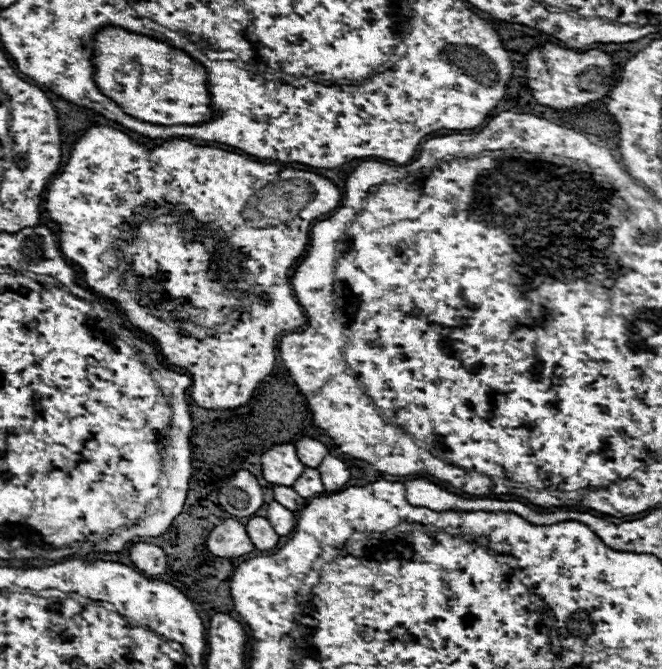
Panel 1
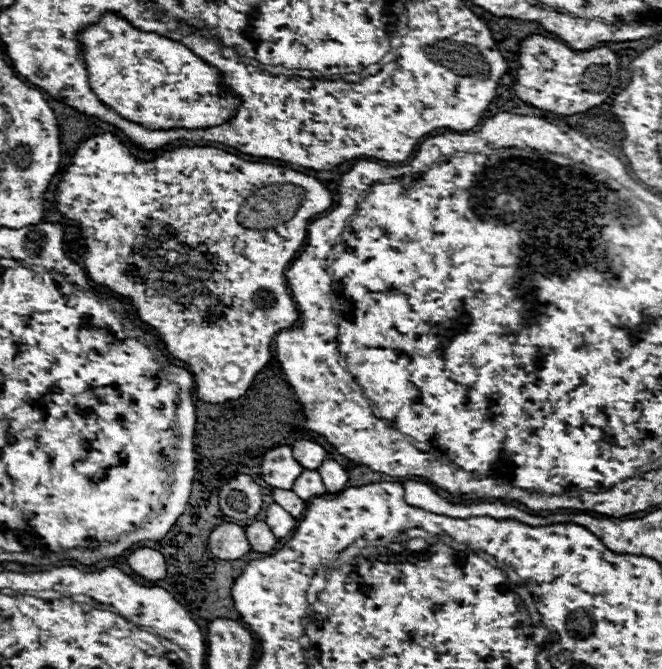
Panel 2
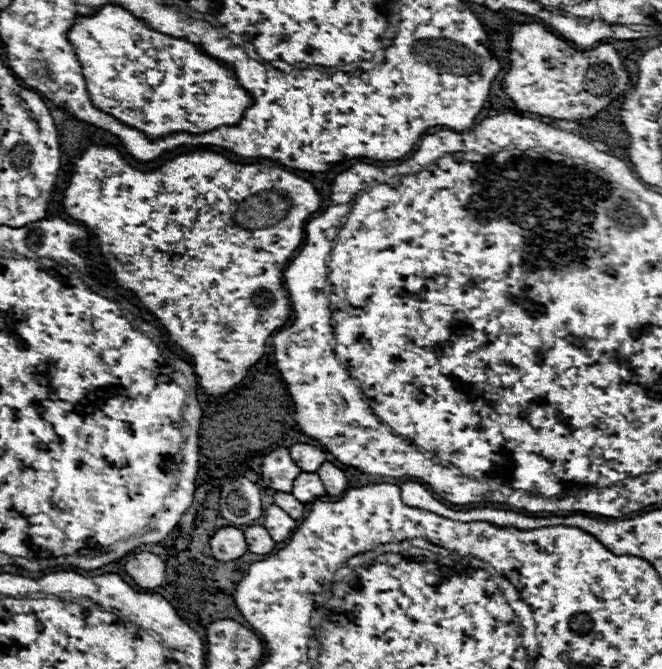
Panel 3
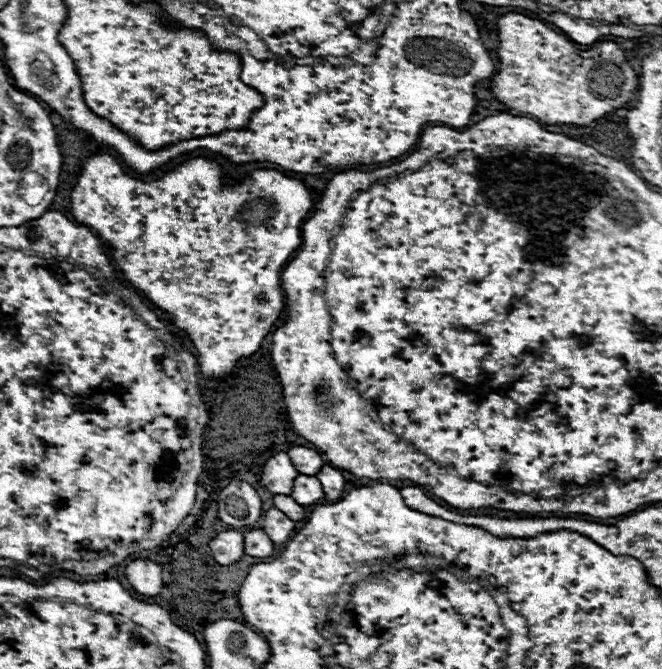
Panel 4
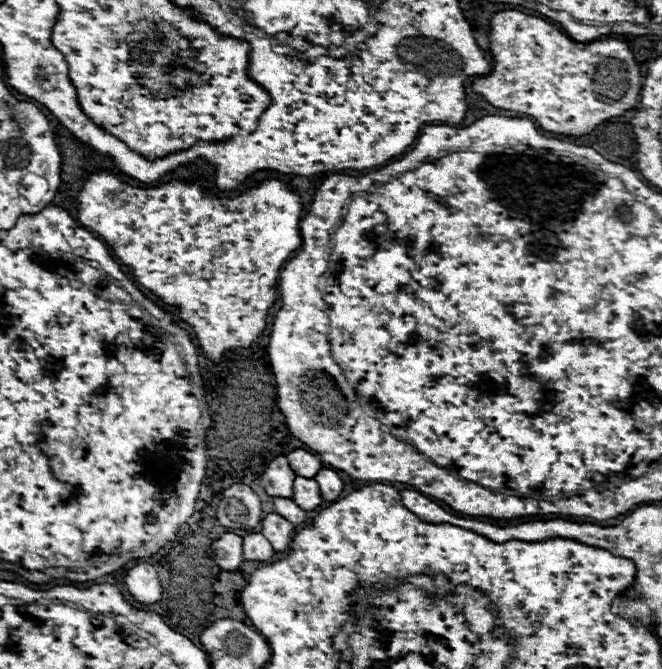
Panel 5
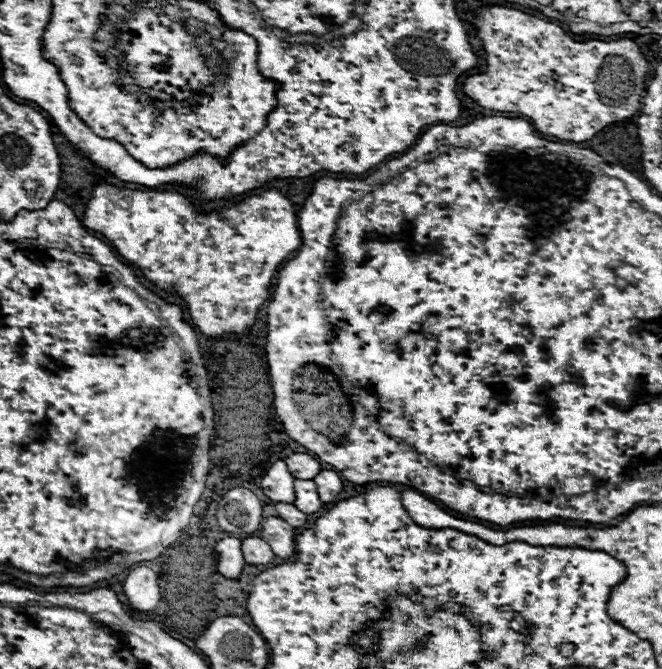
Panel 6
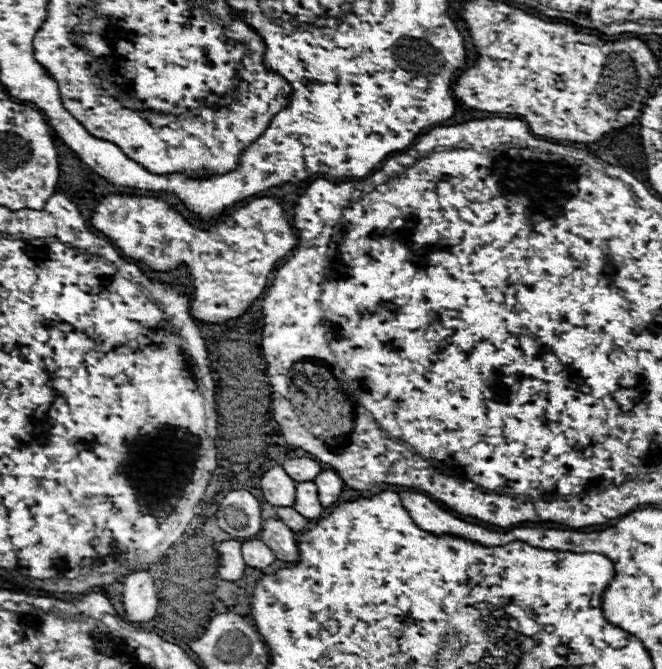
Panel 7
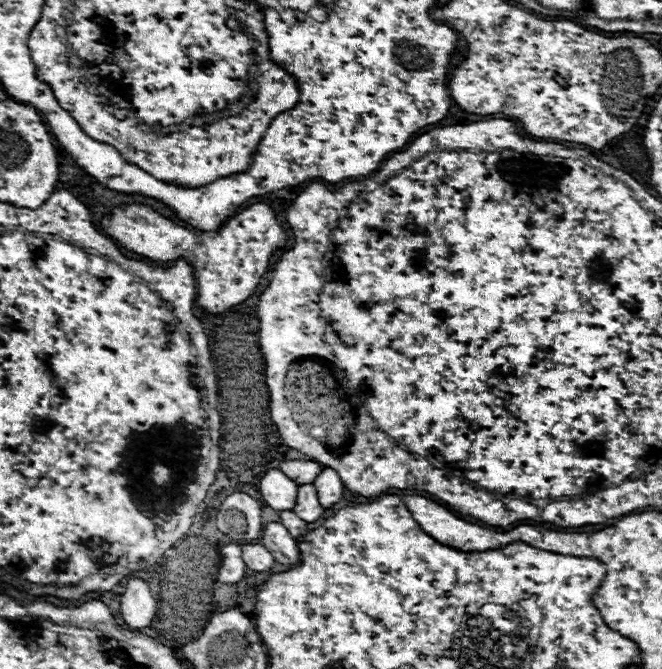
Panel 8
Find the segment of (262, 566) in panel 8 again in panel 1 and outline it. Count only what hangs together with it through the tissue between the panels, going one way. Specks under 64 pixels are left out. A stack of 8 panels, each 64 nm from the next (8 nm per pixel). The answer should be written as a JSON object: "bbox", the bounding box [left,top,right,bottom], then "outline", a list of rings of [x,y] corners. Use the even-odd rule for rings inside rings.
{"bbox":[246,516,278,550],"outline":[[[252,516],[246,522],[246,530],[254,542],[256,550],[270,550],[278,544],[278,534],[274,532],[272,524],[264,516]]]}

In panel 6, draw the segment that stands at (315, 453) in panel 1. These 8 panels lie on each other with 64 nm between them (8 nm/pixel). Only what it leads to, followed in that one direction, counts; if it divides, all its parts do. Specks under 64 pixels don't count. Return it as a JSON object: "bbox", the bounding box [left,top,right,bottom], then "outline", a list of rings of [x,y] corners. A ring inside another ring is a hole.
{"bbox":[286,452,320,480],"outline":[[[294,452],[286,458],[286,464],[290,468],[290,472],[296,476],[296,478],[302,478],[302,480],[312,480],[320,470],[320,462],[310,456],[310,454],[304,454],[304,452]]]}

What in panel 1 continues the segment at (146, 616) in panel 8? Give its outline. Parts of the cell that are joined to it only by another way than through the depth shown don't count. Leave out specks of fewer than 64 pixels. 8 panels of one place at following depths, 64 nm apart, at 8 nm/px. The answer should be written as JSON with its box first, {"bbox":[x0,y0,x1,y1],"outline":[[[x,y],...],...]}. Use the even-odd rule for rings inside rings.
{"bbox":[130,542,166,576],"outline":[[[136,542],[130,548],[130,560],[138,570],[142,570],[148,576],[156,576],[156,574],[166,572],[166,554],[160,546]]]}

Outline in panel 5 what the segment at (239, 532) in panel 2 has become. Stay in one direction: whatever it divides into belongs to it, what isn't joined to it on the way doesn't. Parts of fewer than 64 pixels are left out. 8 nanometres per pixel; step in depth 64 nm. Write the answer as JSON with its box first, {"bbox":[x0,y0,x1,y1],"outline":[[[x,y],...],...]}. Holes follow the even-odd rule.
{"bbox":[212,532,244,572],"outline":[[[224,532],[216,542],[212,542],[212,552],[214,552],[214,558],[220,568],[234,572],[244,560],[242,536],[232,534],[232,532]]]}

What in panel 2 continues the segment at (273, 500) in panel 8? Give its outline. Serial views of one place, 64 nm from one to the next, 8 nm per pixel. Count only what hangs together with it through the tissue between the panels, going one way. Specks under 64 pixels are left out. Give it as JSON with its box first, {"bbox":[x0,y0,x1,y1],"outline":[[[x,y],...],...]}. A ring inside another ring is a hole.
{"bbox":[262,446,304,490],"outline":[[[274,446],[262,456],[262,480],[272,488],[292,490],[292,484],[302,470],[304,468],[292,454],[292,446]]]}

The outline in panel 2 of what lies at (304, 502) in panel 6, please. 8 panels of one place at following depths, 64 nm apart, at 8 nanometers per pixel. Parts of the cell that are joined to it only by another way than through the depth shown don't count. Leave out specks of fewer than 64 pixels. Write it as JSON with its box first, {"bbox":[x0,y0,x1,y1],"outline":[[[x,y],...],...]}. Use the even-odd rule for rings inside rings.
{"bbox":[292,470,326,500],"outline":[[[304,470],[296,482],[294,482],[294,488],[292,488],[302,500],[310,500],[314,496],[322,496],[326,494],[326,488],[324,488],[324,482],[318,474],[318,470]]]}

